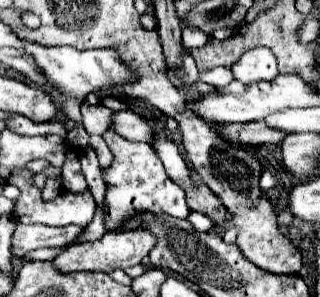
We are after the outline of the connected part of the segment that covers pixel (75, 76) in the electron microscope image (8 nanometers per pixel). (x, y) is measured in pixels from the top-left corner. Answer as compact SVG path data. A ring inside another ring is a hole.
M23 41L23 45L25 45L25 51L35 57L37 65L43 69L45 77L53 85L53 95L59 101L61 111L77 123L81 121L79 105L91 91L99 91L99 89L113 87L113 85L127 85L127 83L137 81L135 69L129 67L129 63L125 63L115 49L77 51L73 47L41 47L41 45L29 43L29 41Z

